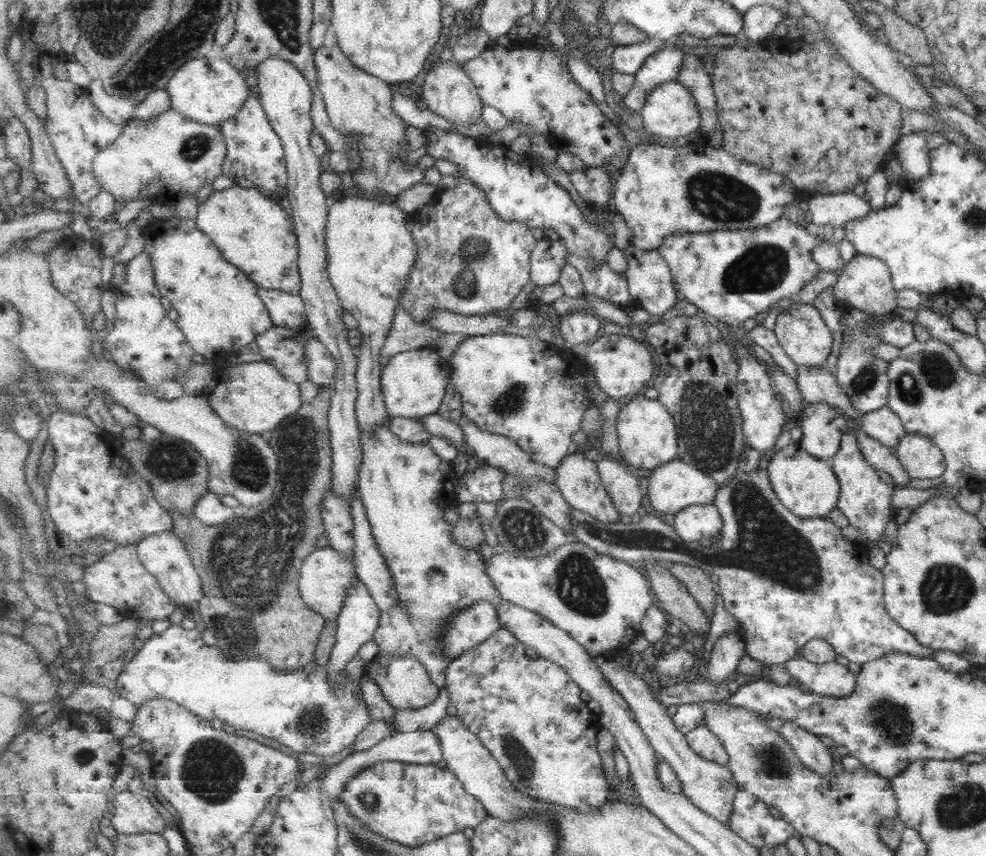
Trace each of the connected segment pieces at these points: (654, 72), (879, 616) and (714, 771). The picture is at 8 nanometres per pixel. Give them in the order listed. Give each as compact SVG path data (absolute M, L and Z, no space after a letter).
M667 45L645 60L636 74L636 83L623 98L624 104L634 114L640 114L648 96L655 87L665 82L678 81L684 67L685 54L675 45Z
M756 468L751 473L738 471L724 487L720 488L714 505L720 509L721 516L724 517L724 527L720 537L713 543L683 540L675 527L668 526L663 520L659 519L657 512L652 511L648 506L648 501L646 501L645 510L643 510L642 514L637 519L622 527L616 526L615 528L609 527L608 524L597 520L587 512L583 512L578 508L572 508L572 518L570 518L572 520L571 537L573 538L573 542L585 543L601 554L612 556L617 560L622 560L639 567L641 567L641 562L649 562L651 559L655 559L666 565L683 563L686 565L698 566L709 573L713 572L718 577L717 595L721 597L725 611L730 613L745 631L743 640L746 643L746 652L755 661L763 663L766 670L769 669L769 666L773 666L773 664L783 664L787 662L787 660L793 659L796 656L795 652L797 652L797 649L804 647L811 639L819 639L827 642L827 644L833 648L837 656L843 656L848 662L859 665L866 664L871 660L877 660L877 658L881 658L881 655L884 655L886 652L902 652L918 656L919 658L931 659L933 650L918 644L912 636L909 635L909 632L905 632L903 628L897 626L884 610L882 601L882 574L879 569L871 567L867 561L868 545L861 545L860 543L844 540L841 536L840 528L833 525L828 517L805 518L797 516L796 513L789 512L789 509L785 508L784 505L780 503L777 493L773 490L771 477L769 476L767 468Z
M599 655L598 657L594 660L599 665L599 669L617 689L617 692L620 692L621 696L628 701L628 705L635 713L637 722L648 737L649 743L656 749L657 754L662 756L667 764L670 764L671 768L676 769L677 776L684 785L683 794L687 795L701 810L728 825L733 814L734 800L739 791L738 782L734 779L729 767L703 758L691 748L686 736L680 732L680 729L675 726L674 720L669 716L667 707L653 696L647 682L641 679L638 673L634 673L626 666L621 666L621 663L617 662L613 656L603 658L603 655Z

